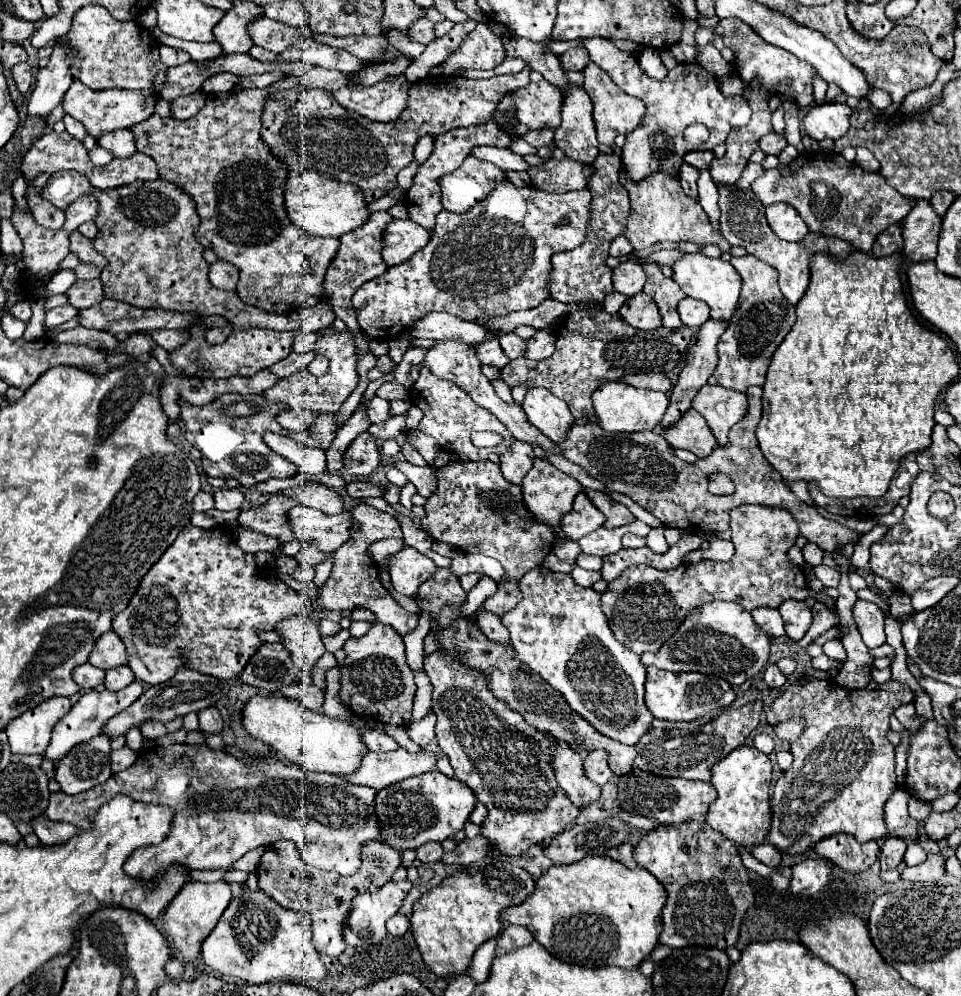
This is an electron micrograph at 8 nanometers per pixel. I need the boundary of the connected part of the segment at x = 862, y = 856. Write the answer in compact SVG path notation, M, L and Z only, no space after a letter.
M830 836L814 846L822 858L830 860L844 872L864 872L878 858L878 844L874 840L858 844L852 836Z

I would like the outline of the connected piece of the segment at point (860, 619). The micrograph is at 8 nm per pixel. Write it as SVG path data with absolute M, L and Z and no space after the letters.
M858 598L852 608L852 614L854 614L858 630L862 634L862 640L868 648L876 648L886 642L884 612L874 602L866 602L866 600Z

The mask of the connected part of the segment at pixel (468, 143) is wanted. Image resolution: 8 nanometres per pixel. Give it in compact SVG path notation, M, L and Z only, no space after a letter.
M486 122L486 124L480 124L480 126L468 126L468 128L454 128L446 134L440 134L434 138L434 150L430 154L430 158L426 160L426 164L422 164L414 176L414 186L408 190L406 194L406 208L410 212L410 218L414 222L418 222L420 226L424 226L426 230L432 230L434 224L436 224L436 214L442 210L442 204L440 204L440 184L438 180L446 174L446 172L452 172L456 170L464 160L466 156L470 154L470 148L474 146L510 146L510 136L506 136L506 132L498 130L498 126Z

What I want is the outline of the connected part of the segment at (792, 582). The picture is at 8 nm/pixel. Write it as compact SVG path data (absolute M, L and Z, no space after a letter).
M754 504L738 506L730 514L730 530L736 546L730 562L702 560L698 564L680 564L672 570L630 566L618 580L610 582L600 602L616 640L636 654L656 652L678 630L690 610L714 600L736 602L746 612L760 606L778 608L788 598L806 600L808 596L834 606L832 598L804 586L802 570L786 556L798 536L798 524L790 512Z

